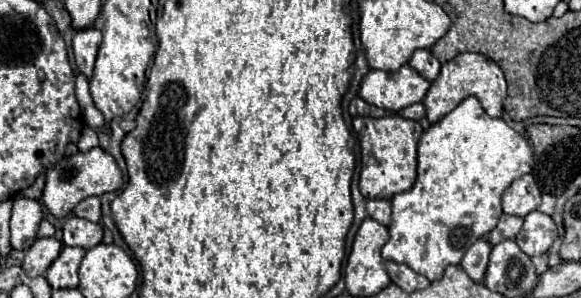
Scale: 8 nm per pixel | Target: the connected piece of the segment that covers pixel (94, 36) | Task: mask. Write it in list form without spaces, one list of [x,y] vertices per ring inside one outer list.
[[[94,27],[74,33],[72,47],[74,47],[76,65],[78,65],[78,71],[86,75],[86,79],[90,79],[94,73],[94,61],[98,57],[100,41],[102,41],[102,33]]]

